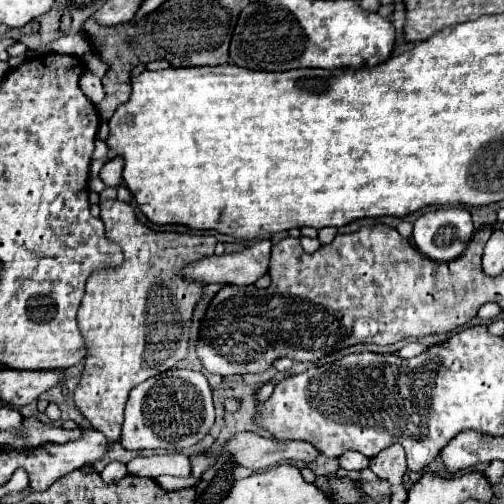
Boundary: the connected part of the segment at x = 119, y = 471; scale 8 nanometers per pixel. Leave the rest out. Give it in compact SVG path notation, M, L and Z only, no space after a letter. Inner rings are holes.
M117 461L109 463L109 465L103 469L103 473L101 473L103 481L107 481L107 483L111 483L111 481L119 481L119 479L125 477L125 475L127 475L127 467L125 467L123 463L117 463Z

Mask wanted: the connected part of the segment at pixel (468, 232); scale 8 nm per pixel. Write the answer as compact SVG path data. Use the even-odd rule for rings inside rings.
M465 207L427 211L413 223L415 247L433 261L453 261L473 237L471 215Z

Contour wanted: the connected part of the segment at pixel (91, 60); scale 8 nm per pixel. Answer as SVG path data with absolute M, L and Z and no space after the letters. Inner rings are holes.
M87 51L87 53L83 55L83 59L87 61L87 69L89 69L93 75L97 75L97 77L103 77L103 75L105 75L107 65L99 59L99 55L95 55L93 51Z

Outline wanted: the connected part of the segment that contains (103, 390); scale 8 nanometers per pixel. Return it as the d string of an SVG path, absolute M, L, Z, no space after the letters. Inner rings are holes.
M105 199L99 207L105 235L121 247L125 259L117 267L95 269L87 279L77 321L89 353L75 389L75 405L97 431L115 441L121 435L129 391L149 377L171 369L187 355L187 323L203 285L181 279L179 271L183 265L211 255L217 239L213 235L149 229L135 217L133 207L119 199Z

